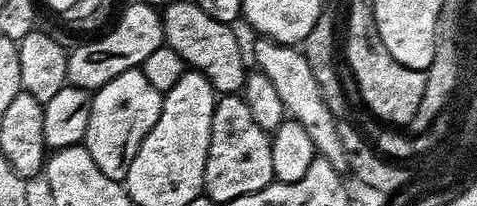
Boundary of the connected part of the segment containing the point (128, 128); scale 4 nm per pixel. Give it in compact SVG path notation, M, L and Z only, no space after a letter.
M139 68L126 70L118 74L118 78L110 78L110 82L95 89L90 126L86 126L82 143L88 149L90 158L98 162L98 170L102 170L106 178L123 181L126 165L134 158L138 146L142 146L142 138L146 138L154 122L158 122L163 101L163 95L150 86L146 74L142 74Z

